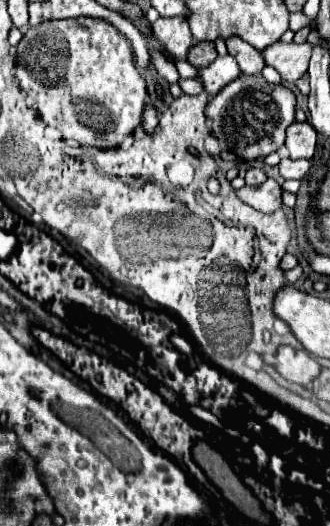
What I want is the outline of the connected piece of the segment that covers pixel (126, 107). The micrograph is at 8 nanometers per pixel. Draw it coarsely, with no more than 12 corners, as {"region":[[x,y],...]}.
{"region":[[106,19],[18,43],[20,89],[66,141],[112,149],[148,99]]}

